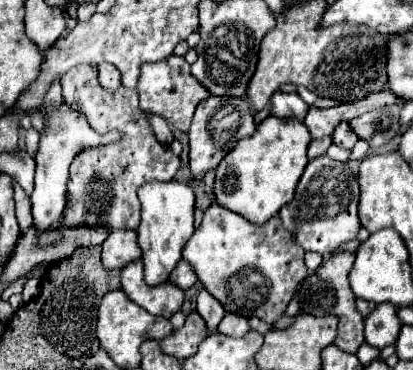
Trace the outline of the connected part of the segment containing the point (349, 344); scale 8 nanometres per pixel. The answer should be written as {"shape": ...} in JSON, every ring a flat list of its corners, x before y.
{"shape":[[338,252,338,254,332,254,328,260,322,262,322,266,314,272,314,276,308,276,300,290,298,290,298,296,300,298,300,304,302,304,302,312,308,312,312,316,326,316,326,314,334,314,338,316,340,324,338,324,338,336,336,336,336,346,344,352,350,352,354,354,358,350,358,346,364,342,364,318,358,314,356,306,354,306,354,294,350,290,350,284,348,284,348,272,354,264,354,254,350,252]]}

